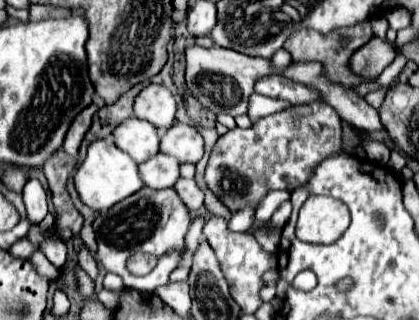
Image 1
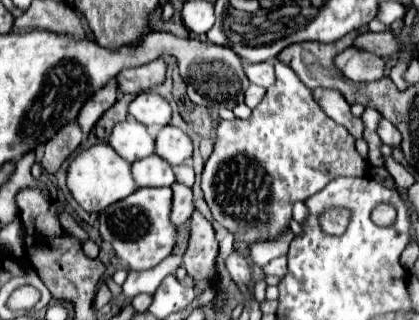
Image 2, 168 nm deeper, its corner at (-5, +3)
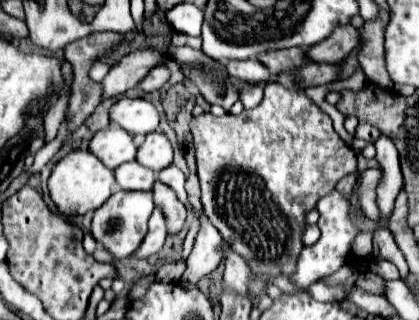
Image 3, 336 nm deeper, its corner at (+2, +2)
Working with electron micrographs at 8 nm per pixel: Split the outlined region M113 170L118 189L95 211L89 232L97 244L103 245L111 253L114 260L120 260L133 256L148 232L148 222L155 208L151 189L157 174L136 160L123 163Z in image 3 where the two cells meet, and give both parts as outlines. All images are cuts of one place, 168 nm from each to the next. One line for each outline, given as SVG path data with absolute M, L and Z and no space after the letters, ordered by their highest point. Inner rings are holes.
M136 160L123 163L113 170L119 190L151 191L152 184L157 180L156 172L143 167Z
M114 190L111 198L93 214L89 232L97 244L111 253L114 260L130 258L148 232L148 222L154 208L151 191Z

